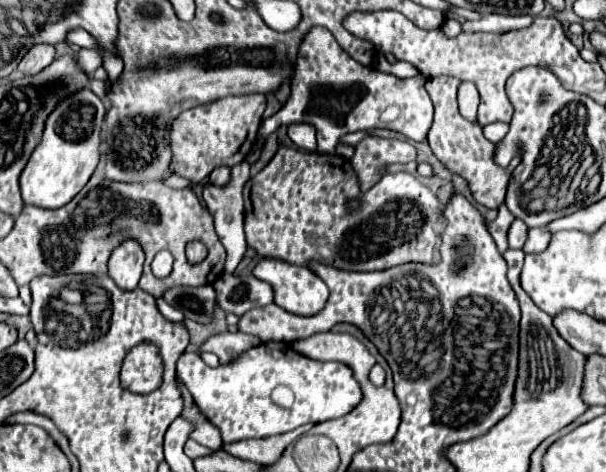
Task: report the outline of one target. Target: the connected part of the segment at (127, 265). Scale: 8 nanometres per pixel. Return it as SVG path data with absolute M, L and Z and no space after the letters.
M128 239L120 243L110 261L108 261L108 275L120 285L122 289L134 289L140 281L144 265L144 251L136 239Z

